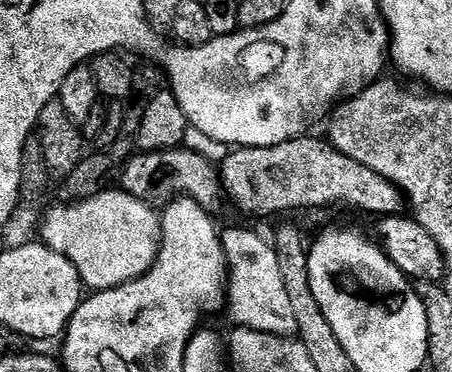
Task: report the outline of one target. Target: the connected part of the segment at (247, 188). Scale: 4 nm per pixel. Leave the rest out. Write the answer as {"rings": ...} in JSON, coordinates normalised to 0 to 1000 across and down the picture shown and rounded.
{"rings":[[[686,366],[648,368],[593,395],[520,398],[487,438],[498,538],[560,589],[597,589],[604,573],[639,562],[721,562],[728,551],[770,551],[801,573],[830,573],[836,589],[892,570],[889,519],[850,470],[770,427],[728,376],[701,379]]]}

